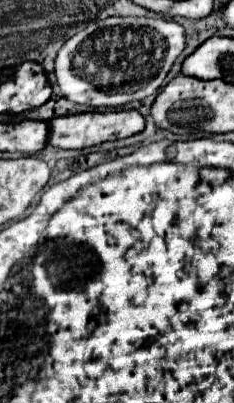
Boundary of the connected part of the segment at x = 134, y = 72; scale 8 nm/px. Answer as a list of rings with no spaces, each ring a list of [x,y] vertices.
[[[109,17],[89,23],[61,47],[55,77],[69,101],[91,107],[121,107],[153,95],[185,49],[185,29],[159,17]]]

